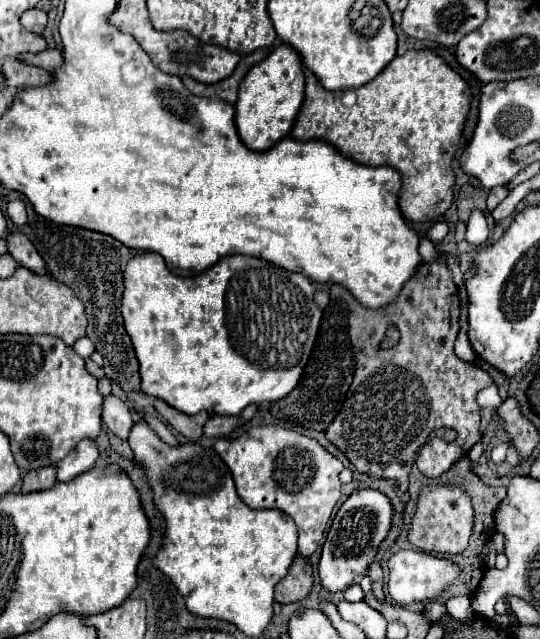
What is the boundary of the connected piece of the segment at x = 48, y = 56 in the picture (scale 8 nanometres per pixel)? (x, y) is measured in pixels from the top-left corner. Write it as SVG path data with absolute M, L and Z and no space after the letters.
M45 48L39 54L25 54L23 58L27 58L29 64L35 64L35 66L45 68L49 72L55 70L57 66L61 66L61 62L63 62L63 56L61 56L61 52L57 48Z

